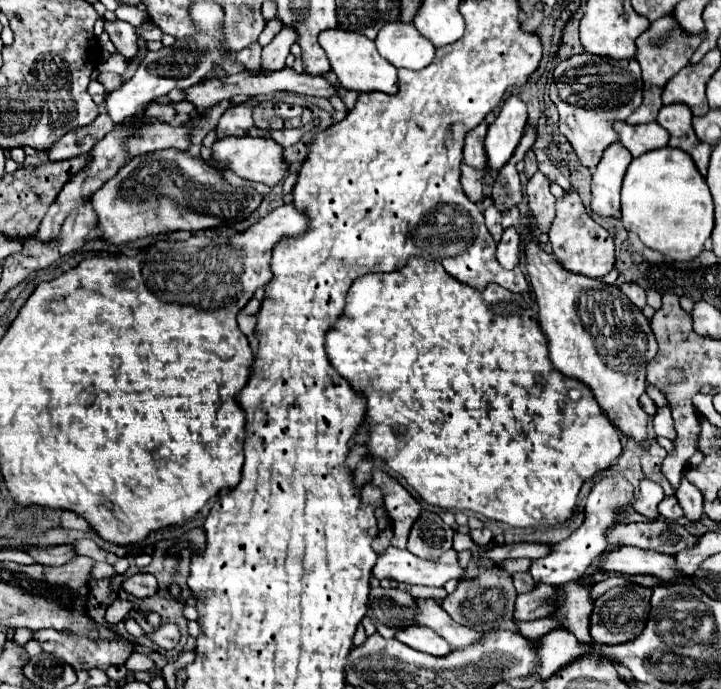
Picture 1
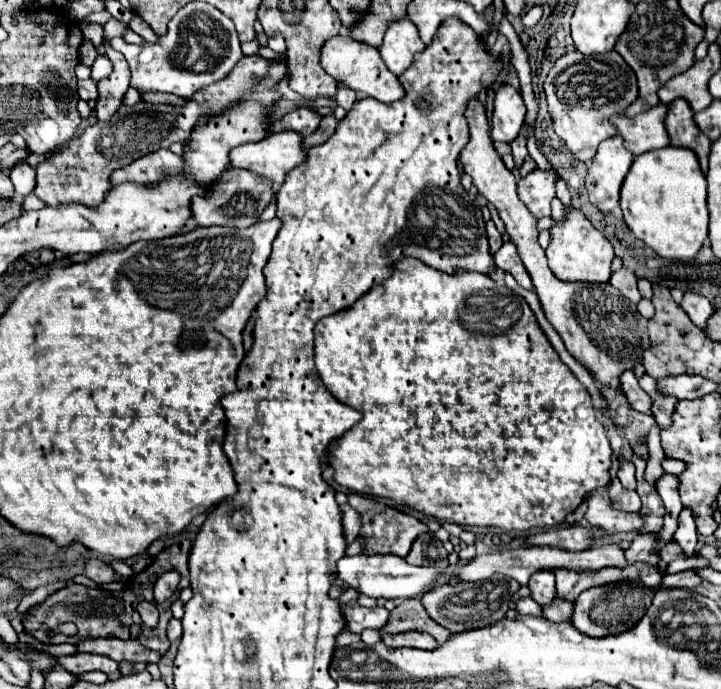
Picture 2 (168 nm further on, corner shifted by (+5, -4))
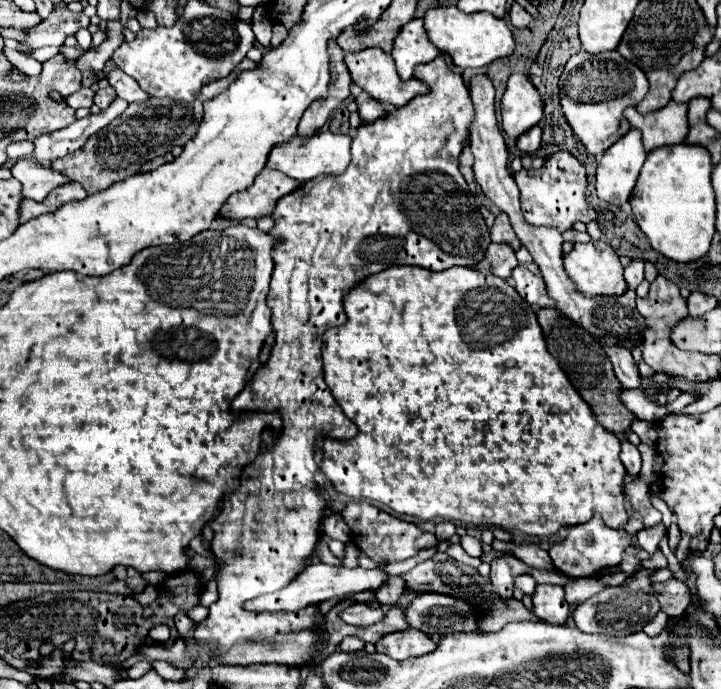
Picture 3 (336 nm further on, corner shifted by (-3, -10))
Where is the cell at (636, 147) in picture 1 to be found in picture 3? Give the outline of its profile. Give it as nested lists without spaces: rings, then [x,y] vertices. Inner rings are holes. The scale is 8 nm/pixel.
[[[669,102],[665,108],[639,114],[635,108],[627,108],[623,116],[629,120],[631,128],[639,130],[643,136],[645,152],[653,152],[661,146],[673,146],[685,142],[687,136],[687,104]]]

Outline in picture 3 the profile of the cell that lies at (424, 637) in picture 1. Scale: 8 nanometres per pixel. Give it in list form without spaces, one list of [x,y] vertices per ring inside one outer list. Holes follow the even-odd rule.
[[[415,628],[383,636],[375,646],[377,646],[377,652],[387,654],[393,660],[423,656],[433,652],[433,648],[437,648],[437,644],[429,636],[425,636],[425,632],[417,632]]]

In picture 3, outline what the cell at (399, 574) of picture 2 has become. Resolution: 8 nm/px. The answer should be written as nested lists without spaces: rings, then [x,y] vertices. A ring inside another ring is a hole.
[[[315,562],[311,566],[307,566],[301,576],[297,576],[297,580],[293,580],[293,584],[289,584],[287,588],[279,590],[279,592],[273,592],[273,594],[263,594],[259,598],[253,598],[245,604],[245,608],[249,610],[257,610],[257,612],[279,612],[279,610],[291,610],[291,612],[297,612],[301,608],[305,608],[307,604],[317,604],[317,602],[323,602],[323,600],[329,600],[329,598],[351,598],[353,594],[357,592],[363,592],[363,590],[373,590],[377,592],[381,586],[385,586],[389,580],[389,574],[381,568],[347,568],[347,566],[331,566],[331,564],[325,564],[325,562]]]

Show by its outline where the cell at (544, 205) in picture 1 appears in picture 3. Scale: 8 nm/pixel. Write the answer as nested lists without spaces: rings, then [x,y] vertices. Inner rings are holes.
[[[557,152],[545,160],[545,164],[539,170],[521,170],[515,172],[515,182],[521,190],[521,208],[525,214],[525,220],[533,226],[553,226],[559,232],[565,232],[571,228],[573,222],[589,222],[595,220],[597,212],[587,204],[585,200],[585,166],[571,156],[569,152]]]

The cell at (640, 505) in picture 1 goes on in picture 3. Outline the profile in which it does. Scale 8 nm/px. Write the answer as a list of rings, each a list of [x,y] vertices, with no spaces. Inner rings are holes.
[[[595,514],[589,522],[581,524],[581,526],[573,526],[571,534],[561,542],[555,544],[549,550],[549,556],[555,564],[555,568],[567,576],[591,576],[593,572],[605,568],[605,566],[617,566],[621,562],[621,554],[623,550],[631,544],[633,534],[629,534],[623,528],[609,528],[599,514]]]

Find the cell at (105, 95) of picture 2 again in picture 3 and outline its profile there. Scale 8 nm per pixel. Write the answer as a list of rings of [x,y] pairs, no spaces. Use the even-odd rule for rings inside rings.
[[[109,86],[109,88],[105,88],[105,90],[101,90],[101,92],[95,94],[95,104],[97,104],[101,110],[105,110],[105,108],[109,108],[109,104],[111,104],[115,98],[117,98],[115,88]]]

